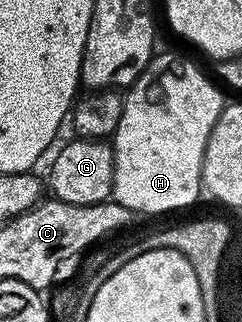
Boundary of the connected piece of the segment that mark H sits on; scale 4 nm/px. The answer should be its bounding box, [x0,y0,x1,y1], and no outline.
[110,53,226,214]

